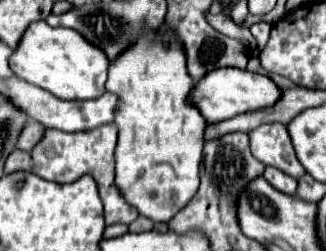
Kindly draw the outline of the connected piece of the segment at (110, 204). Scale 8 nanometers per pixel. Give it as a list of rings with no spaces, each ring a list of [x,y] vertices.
[[[100,125],[98,129],[90,129],[86,133],[62,133],[58,129],[46,129],[44,137],[34,149],[30,151],[32,155],[32,171],[34,175],[54,181],[54,183],[74,183],[82,175],[92,175],[100,199],[104,203],[104,217],[106,225],[114,223],[132,223],[138,213],[134,207],[130,207],[118,189],[114,187],[114,149],[116,149],[116,125]]]

